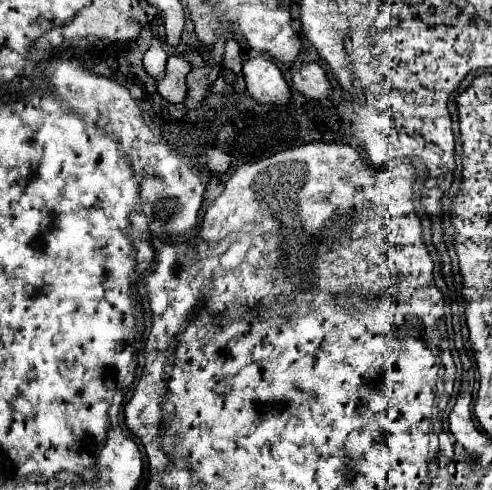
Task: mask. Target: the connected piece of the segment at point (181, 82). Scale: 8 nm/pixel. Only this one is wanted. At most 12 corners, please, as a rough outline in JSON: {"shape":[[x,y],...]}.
{"shape":[[170,56],[166,76],[158,80],[164,100],[184,102],[192,66]]}

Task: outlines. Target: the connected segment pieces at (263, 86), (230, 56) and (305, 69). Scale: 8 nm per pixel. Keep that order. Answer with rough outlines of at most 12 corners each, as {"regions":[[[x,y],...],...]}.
{"regions":[[[264,56],[244,62],[248,94],[262,104],[288,104],[280,68]],[[226,40],[224,64],[242,80],[240,46],[236,40]],[[306,64],[292,84],[306,98],[322,100],[330,82],[320,64]]]}

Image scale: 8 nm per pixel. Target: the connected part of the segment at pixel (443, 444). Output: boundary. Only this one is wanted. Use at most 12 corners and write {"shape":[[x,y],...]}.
{"shape":[[446,434],[438,436],[438,460],[449,463],[454,456],[454,445]]}

